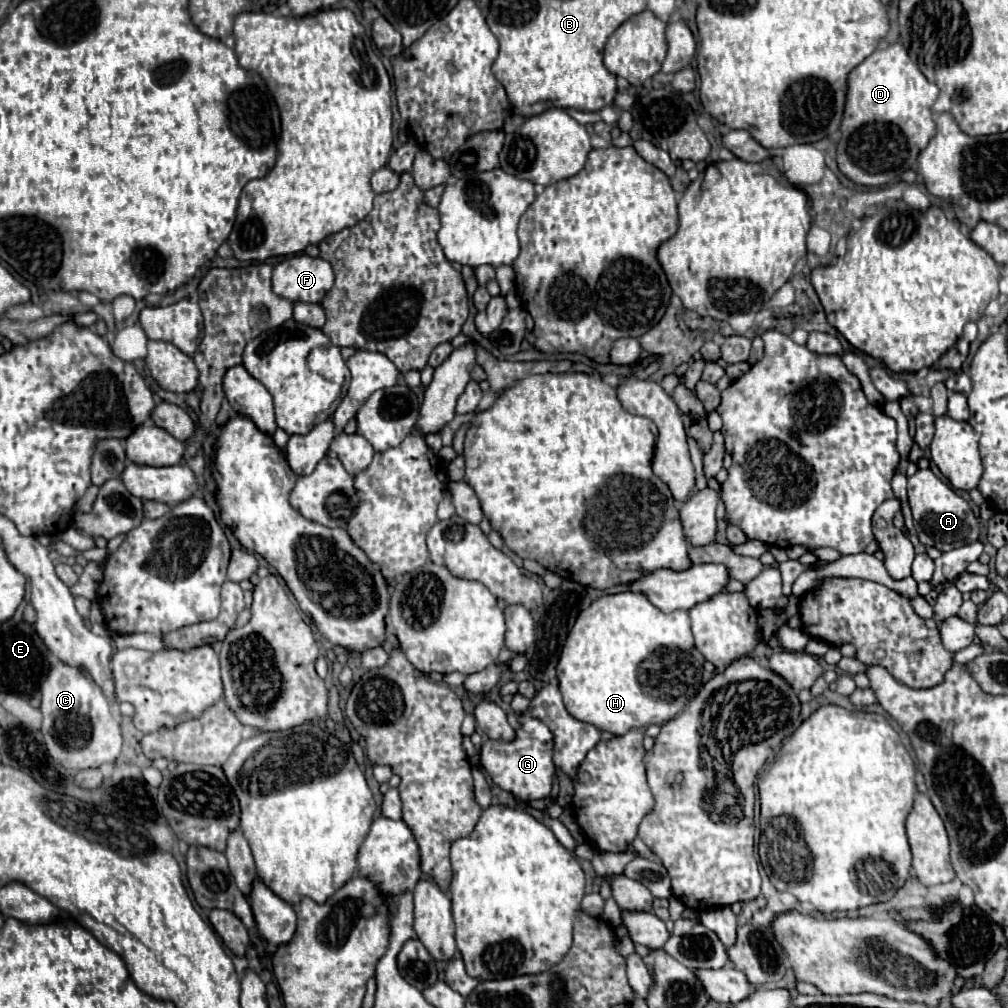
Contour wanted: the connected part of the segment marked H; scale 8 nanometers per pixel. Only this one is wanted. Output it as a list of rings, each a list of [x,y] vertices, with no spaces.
[[[624,591],[596,599],[578,615],[568,633],[566,645],[562,647],[556,675],[564,707],[574,719],[612,735],[624,735],[634,727],[646,727],[652,723],[662,725],[678,715],[702,685],[702,665],[704,657],[694,647],[688,611],[662,613],[642,593]]]

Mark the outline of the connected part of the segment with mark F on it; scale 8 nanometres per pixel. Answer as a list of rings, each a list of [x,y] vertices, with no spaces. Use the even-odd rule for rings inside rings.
[[[294,255],[274,267],[272,289],[290,301],[320,303],[334,287],[334,273],[328,261],[320,257]]]

